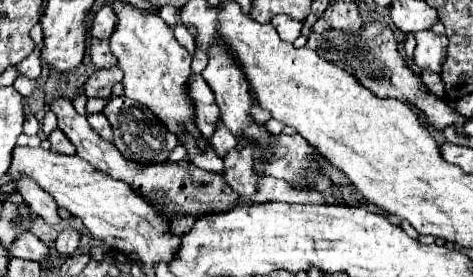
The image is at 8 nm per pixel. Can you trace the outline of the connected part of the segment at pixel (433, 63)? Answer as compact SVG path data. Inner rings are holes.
M431 30L415 34L415 66L419 70L433 70L441 74L445 54L447 54L447 36L437 36Z

